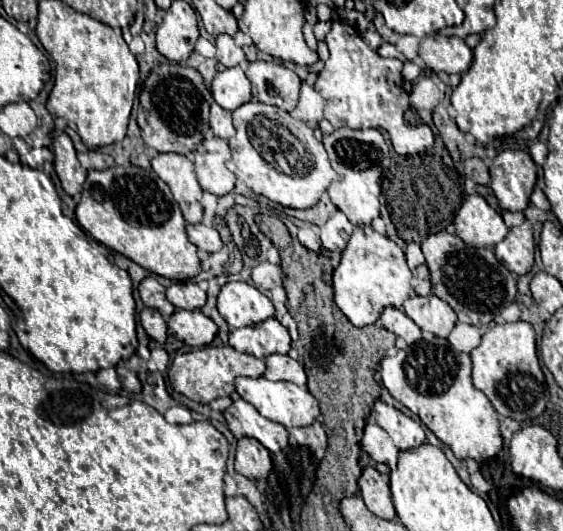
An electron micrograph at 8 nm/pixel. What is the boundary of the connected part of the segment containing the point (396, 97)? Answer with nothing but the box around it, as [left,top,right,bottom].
[314,21,432,155]

